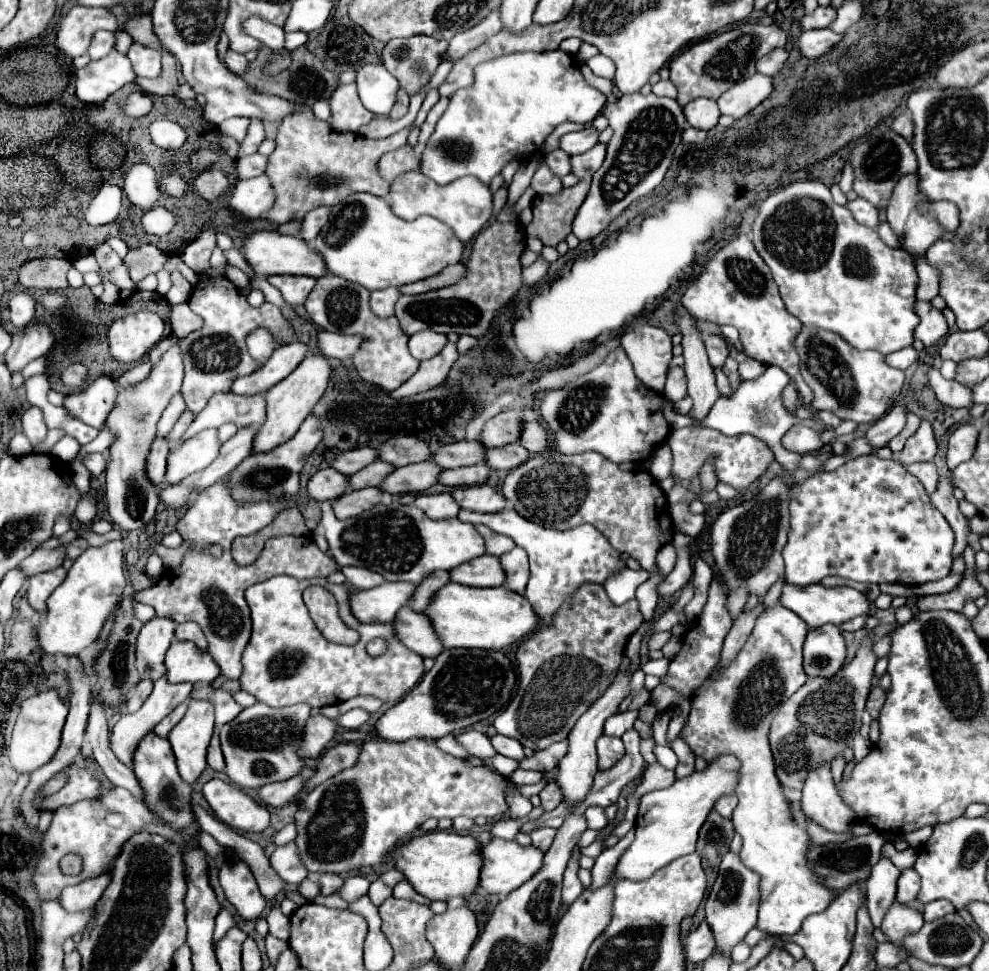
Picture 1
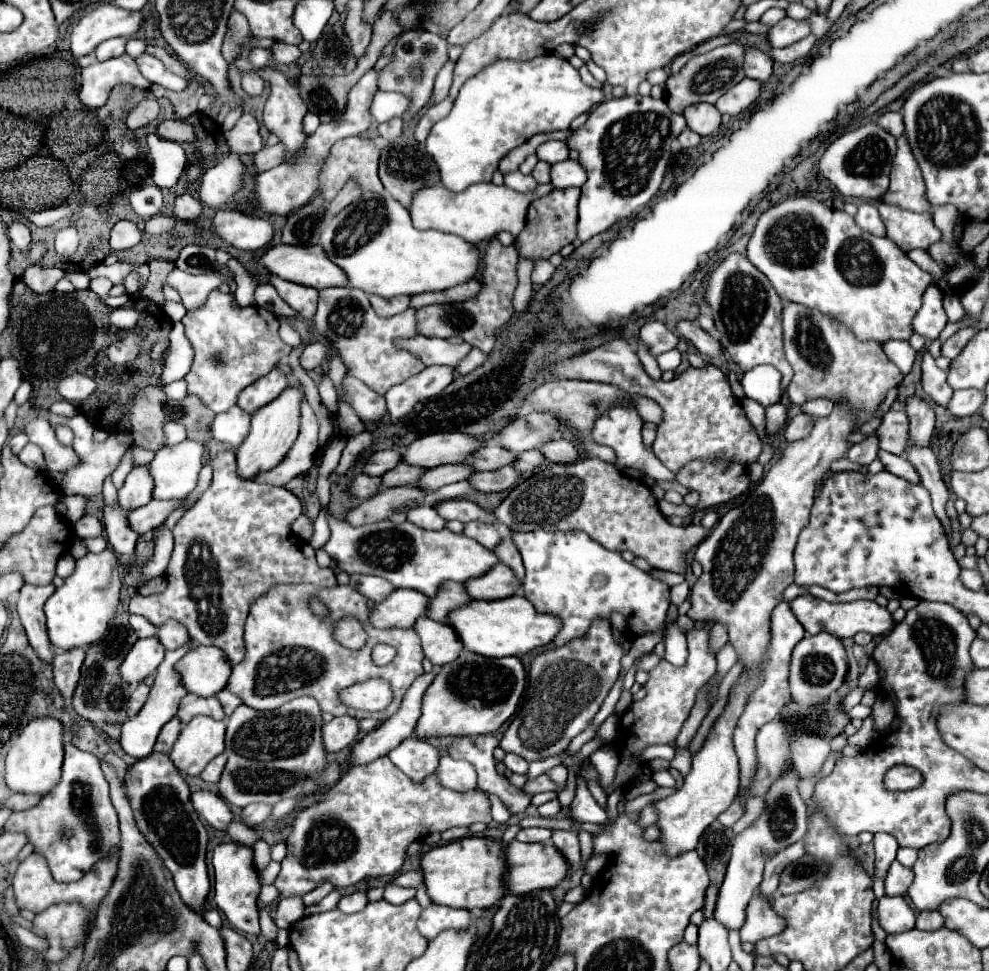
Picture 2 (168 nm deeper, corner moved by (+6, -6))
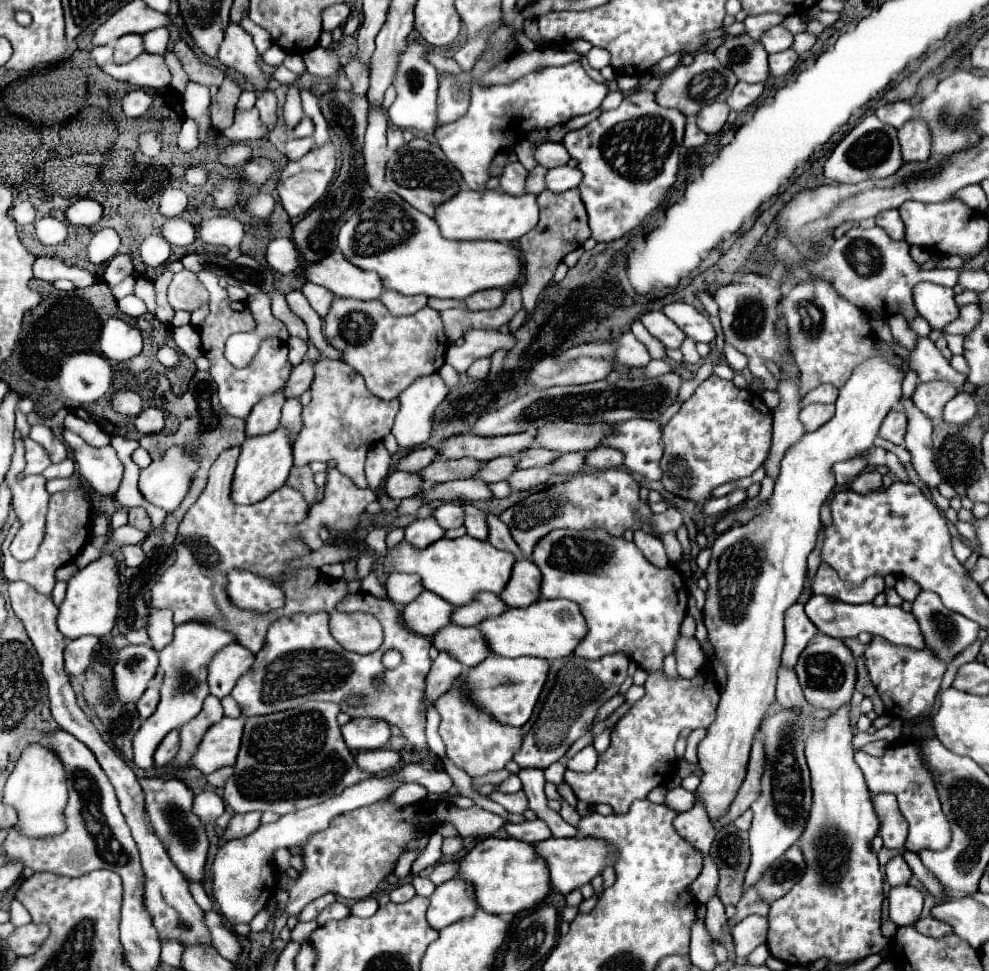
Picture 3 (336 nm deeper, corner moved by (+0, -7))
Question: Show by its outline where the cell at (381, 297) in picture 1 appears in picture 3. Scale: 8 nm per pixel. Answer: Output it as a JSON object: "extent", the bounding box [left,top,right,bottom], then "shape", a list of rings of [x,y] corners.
{"extent":[380,290,428,316],"shape":[[[386,290],[380,300],[386,304],[386,308],[394,314],[394,316],[410,316],[414,312],[418,312],[420,308],[426,306],[428,296],[426,294],[418,294],[418,296],[404,296],[400,292],[394,290]]]}

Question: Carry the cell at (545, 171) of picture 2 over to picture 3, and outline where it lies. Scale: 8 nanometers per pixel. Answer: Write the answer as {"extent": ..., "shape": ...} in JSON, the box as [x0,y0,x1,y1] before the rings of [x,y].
{"extent":[526,166,546,194],"shape":[[[534,166],[528,172],[528,178],[526,178],[526,194],[540,194],[542,190],[546,190],[544,174],[546,174],[546,168],[542,168],[542,166]]]}

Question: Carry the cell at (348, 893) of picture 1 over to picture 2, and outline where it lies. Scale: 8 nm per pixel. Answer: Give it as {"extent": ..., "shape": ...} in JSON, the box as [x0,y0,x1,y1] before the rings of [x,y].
{"extent":[306,889,342,915],"shape":[[[334,889],[332,893],[328,893],[318,905],[312,905],[312,907],[308,907],[306,909],[306,915],[314,915],[314,913],[324,913],[324,911],[330,911],[330,909],[334,909],[336,907],[336,903],[340,901],[340,897],[342,897],[342,893],[338,891],[338,889]]]}

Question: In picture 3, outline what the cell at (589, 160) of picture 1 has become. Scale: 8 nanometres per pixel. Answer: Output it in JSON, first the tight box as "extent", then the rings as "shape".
{"extent":[546,166,582,192],"shape":[[[558,166],[546,172],[546,188],[552,192],[578,188],[580,180],[582,180],[582,174],[578,172],[578,168],[570,168],[570,166]]]}

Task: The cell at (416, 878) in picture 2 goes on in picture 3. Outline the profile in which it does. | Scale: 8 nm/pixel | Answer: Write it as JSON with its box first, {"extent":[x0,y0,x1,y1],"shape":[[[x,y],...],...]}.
{"extent":[430,862,458,886],"shape":[[[444,862],[444,864],[436,864],[432,874],[430,874],[430,880],[438,886],[446,880],[452,880],[452,878],[458,878],[458,862]]]}

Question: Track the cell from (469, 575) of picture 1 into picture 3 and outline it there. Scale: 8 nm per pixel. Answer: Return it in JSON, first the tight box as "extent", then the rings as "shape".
{"extent":[500,560,542,608],"shape":[[[518,560],[506,590],[500,594],[510,608],[526,608],[540,598],[542,572],[532,560]]]}

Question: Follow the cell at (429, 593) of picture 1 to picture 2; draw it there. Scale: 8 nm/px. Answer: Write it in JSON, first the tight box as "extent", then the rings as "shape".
{"extent":[426,581,470,621],"shape":[[[444,581],[440,585],[440,589],[436,591],[436,595],[430,599],[426,617],[434,619],[434,621],[442,621],[442,619],[446,619],[446,615],[452,609],[456,609],[456,607],[468,603],[468,601],[470,601],[470,597],[468,597],[464,585],[452,583],[452,581]]]}

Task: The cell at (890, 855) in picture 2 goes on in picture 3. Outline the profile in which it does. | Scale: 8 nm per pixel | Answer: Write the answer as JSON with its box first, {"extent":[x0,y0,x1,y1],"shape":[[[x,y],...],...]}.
{"extent":[874,794,908,848],"shape":[[[876,794],[874,810],[880,820],[880,836],[886,848],[902,848],[908,836],[908,822],[902,818],[894,794]]]}

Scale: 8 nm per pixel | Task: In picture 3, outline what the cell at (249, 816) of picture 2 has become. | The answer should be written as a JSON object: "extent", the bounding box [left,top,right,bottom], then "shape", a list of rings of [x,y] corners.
{"extent":[222,812,260,840],"shape":[[[248,812],[248,814],[234,814],[226,830],[222,832],[222,840],[236,840],[244,838],[250,832],[254,832],[260,826],[260,812]]]}

